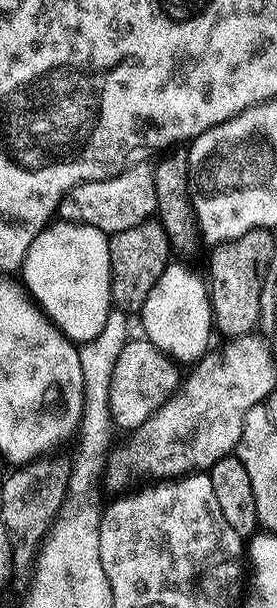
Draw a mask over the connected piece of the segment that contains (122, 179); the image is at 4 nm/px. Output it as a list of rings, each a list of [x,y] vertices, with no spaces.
[[[139,162],[128,165],[120,174],[96,182],[83,182],[69,191],[77,201],[78,221],[91,225],[109,236],[148,221],[156,212],[154,176],[149,166]]]

